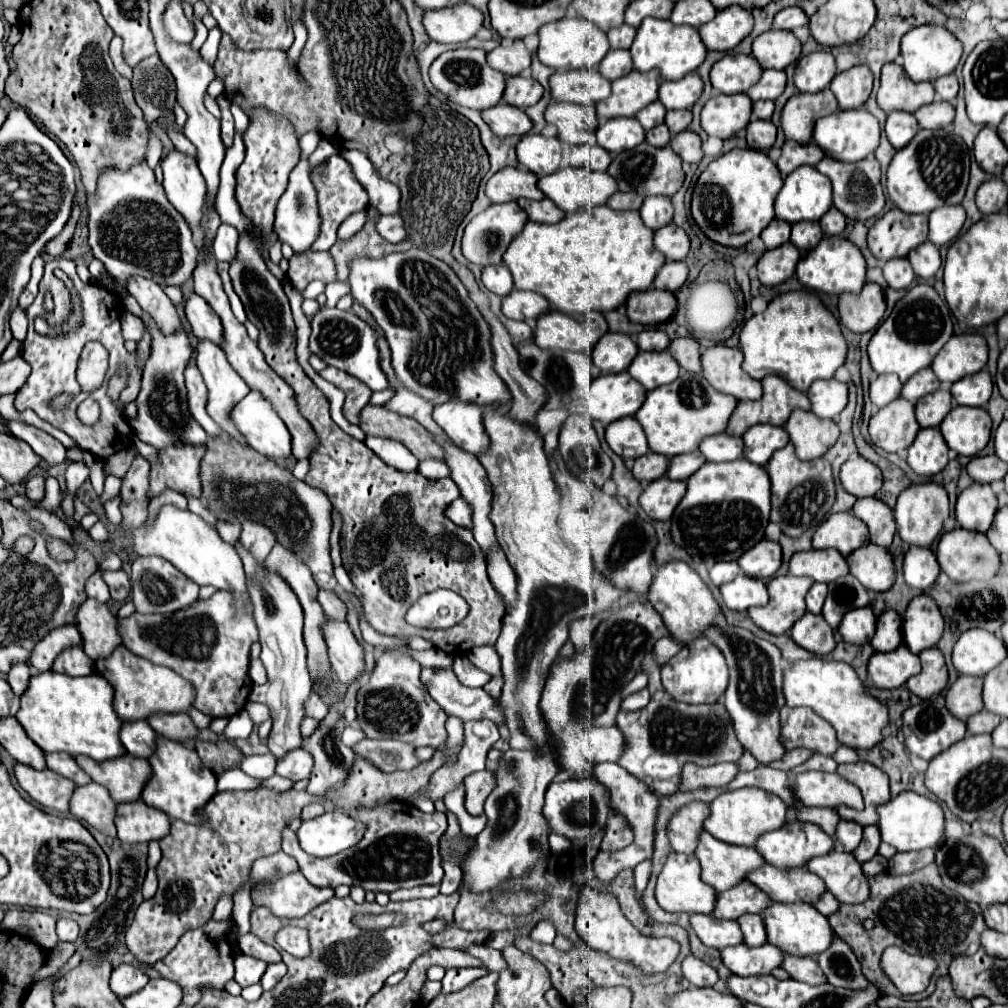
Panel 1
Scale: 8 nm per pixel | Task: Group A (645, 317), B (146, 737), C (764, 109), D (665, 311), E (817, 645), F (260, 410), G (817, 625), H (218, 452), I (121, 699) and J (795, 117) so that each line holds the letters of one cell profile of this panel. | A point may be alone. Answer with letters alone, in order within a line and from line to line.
A D
B
C
E G
F
H
I
J

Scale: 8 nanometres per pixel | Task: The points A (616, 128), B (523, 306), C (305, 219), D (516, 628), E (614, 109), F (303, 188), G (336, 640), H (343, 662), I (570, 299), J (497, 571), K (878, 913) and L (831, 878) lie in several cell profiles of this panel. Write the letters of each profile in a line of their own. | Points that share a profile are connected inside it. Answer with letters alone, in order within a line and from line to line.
A
B
C F
D
E
G H
I
J
K
L

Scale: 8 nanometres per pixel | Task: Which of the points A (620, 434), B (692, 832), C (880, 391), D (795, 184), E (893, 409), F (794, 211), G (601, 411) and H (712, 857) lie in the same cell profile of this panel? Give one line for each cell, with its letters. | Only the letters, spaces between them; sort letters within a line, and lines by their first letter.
A
B
C
D F
E
G
H

